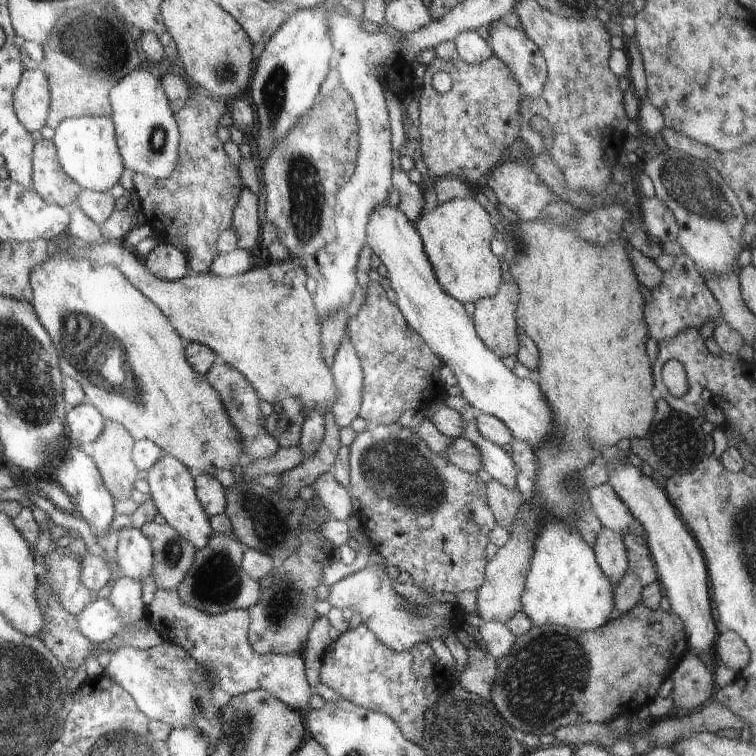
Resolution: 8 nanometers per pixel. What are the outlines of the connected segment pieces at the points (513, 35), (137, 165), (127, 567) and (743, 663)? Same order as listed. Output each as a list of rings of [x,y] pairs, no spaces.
[[[504,20],[492,22],[488,29],[488,42],[491,50],[500,60],[504,61],[510,72],[514,74],[523,95],[523,102],[538,98],[547,77],[547,66],[540,48],[526,36],[522,29],[513,28]]]
[[[148,66],[133,69],[110,88],[109,99],[116,142],[125,168],[150,178],[167,179],[179,160],[180,132],[161,81],[150,73]]]
[[[138,527],[119,530],[117,544],[119,570],[124,577],[150,580],[153,550],[147,536]]]
[[[720,629],[716,640],[718,658],[723,664],[737,674],[742,672],[750,662],[750,650],[744,640],[732,630]]]

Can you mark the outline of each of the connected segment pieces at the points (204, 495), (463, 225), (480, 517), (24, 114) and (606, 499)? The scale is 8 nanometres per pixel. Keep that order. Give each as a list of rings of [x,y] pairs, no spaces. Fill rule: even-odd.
[[[196,473],[194,482],[197,497],[204,507],[204,512],[209,517],[224,514],[227,507],[225,487],[215,475]]]
[[[471,195],[464,200],[460,198],[454,198],[449,200],[446,204],[438,204],[434,208],[434,212],[422,211],[420,218],[414,224],[419,235],[422,237],[424,243],[424,252],[430,260],[432,268],[434,269],[436,278],[440,283],[440,286],[447,292],[461,302],[463,305],[470,302],[476,302],[484,297],[491,297],[498,292],[501,283],[501,259],[490,250],[490,242],[492,242],[492,236],[498,235],[499,227],[492,225],[491,216],[486,210],[480,206],[478,200],[470,198]]]
[[[398,422],[392,424],[373,424],[371,427],[357,434],[354,441],[349,446],[349,484],[352,498],[356,498],[359,502],[359,508],[368,520],[374,522],[374,526],[366,531],[369,541],[373,544],[374,550],[380,553],[384,558],[387,566],[394,566],[400,572],[408,572],[413,579],[414,585],[431,593],[450,592],[450,594],[458,594],[464,591],[478,590],[484,582],[486,554],[485,548],[489,543],[489,534],[492,528],[497,525],[494,515],[490,510],[487,502],[486,489],[487,484],[480,479],[478,473],[470,474],[469,472],[460,470],[455,464],[452,464],[444,455],[432,452],[427,444],[422,440],[411,428],[405,428]]]
[[[23,69],[22,80],[13,94],[13,107],[20,124],[31,134],[46,125],[49,100],[50,87],[43,69]]]
[[[607,482],[591,488],[588,492],[589,503],[603,528],[610,528],[623,536],[634,534],[644,536],[644,527],[620,500],[615,490]]]

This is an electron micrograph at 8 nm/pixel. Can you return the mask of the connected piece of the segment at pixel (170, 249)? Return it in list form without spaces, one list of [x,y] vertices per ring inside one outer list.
[[[160,241],[143,259],[148,272],[156,278],[175,281],[190,274],[187,258],[183,251],[170,241]]]

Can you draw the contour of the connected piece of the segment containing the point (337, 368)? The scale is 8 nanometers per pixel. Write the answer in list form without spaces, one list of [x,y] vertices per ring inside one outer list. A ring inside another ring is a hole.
[[[346,336],[340,342],[334,360],[330,364],[334,386],[336,386],[336,402],[333,404],[332,416],[340,428],[349,426],[358,417],[362,400],[363,370],[350,338]]]

